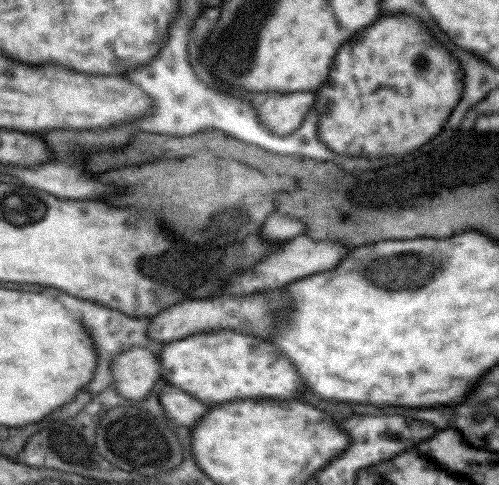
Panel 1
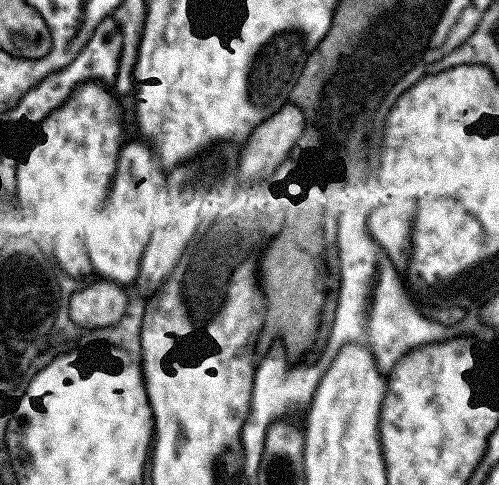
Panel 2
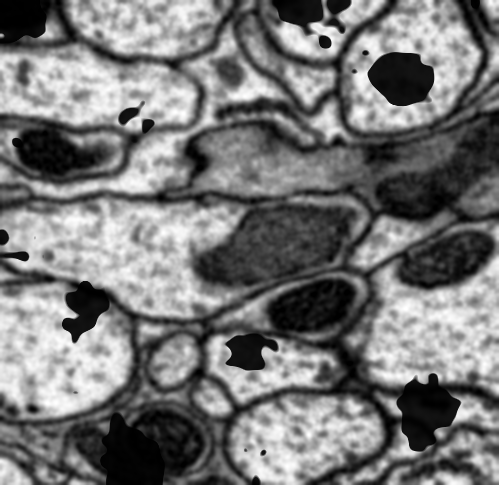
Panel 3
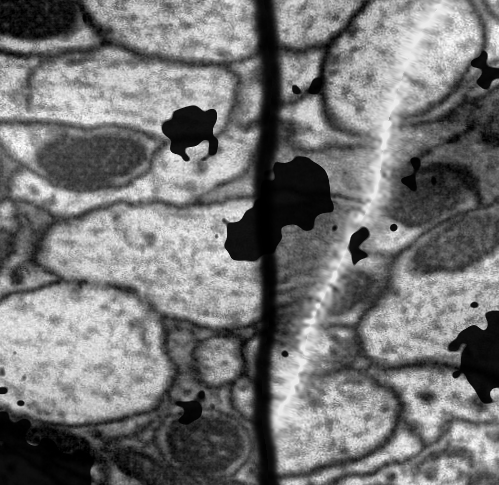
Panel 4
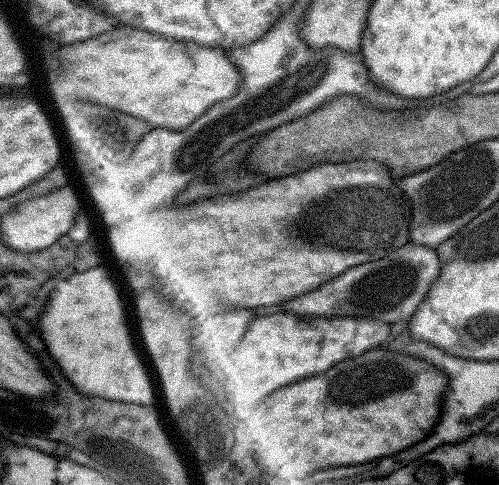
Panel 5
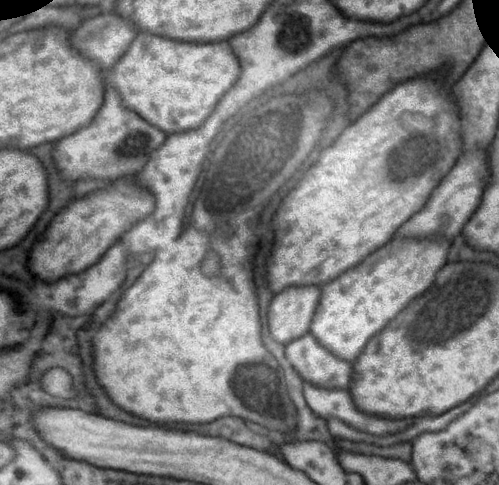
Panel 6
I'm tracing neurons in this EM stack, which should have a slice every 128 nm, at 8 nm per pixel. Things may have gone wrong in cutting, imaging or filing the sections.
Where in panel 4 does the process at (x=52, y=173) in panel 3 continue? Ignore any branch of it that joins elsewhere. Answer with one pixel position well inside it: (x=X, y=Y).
(x=106, y=156)

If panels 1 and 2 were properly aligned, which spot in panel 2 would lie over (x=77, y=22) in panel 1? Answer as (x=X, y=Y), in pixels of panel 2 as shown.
(x=416, y=461)

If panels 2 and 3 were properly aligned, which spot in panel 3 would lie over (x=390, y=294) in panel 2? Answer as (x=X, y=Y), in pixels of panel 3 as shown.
(x=234, y=86)

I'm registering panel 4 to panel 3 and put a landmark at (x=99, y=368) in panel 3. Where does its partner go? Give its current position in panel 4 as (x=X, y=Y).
(x=113, y=376)

